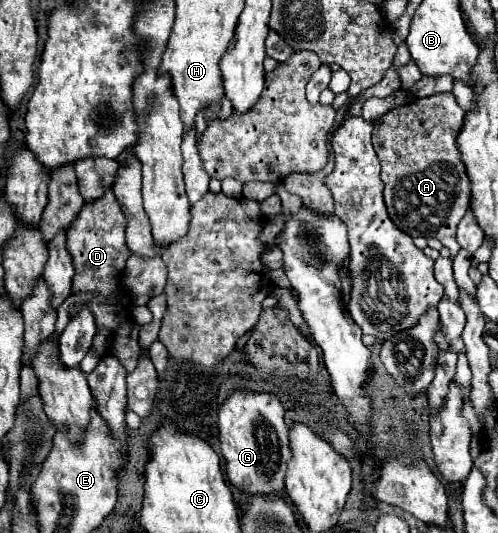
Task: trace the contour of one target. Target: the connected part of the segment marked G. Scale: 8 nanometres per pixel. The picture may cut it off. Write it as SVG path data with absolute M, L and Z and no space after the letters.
M233 389L219 407L219 441L221 453L227 461L229 481L245 493L279 493L285 487L287 461L291 459L285 409L275 393L255 393L247 389Z

